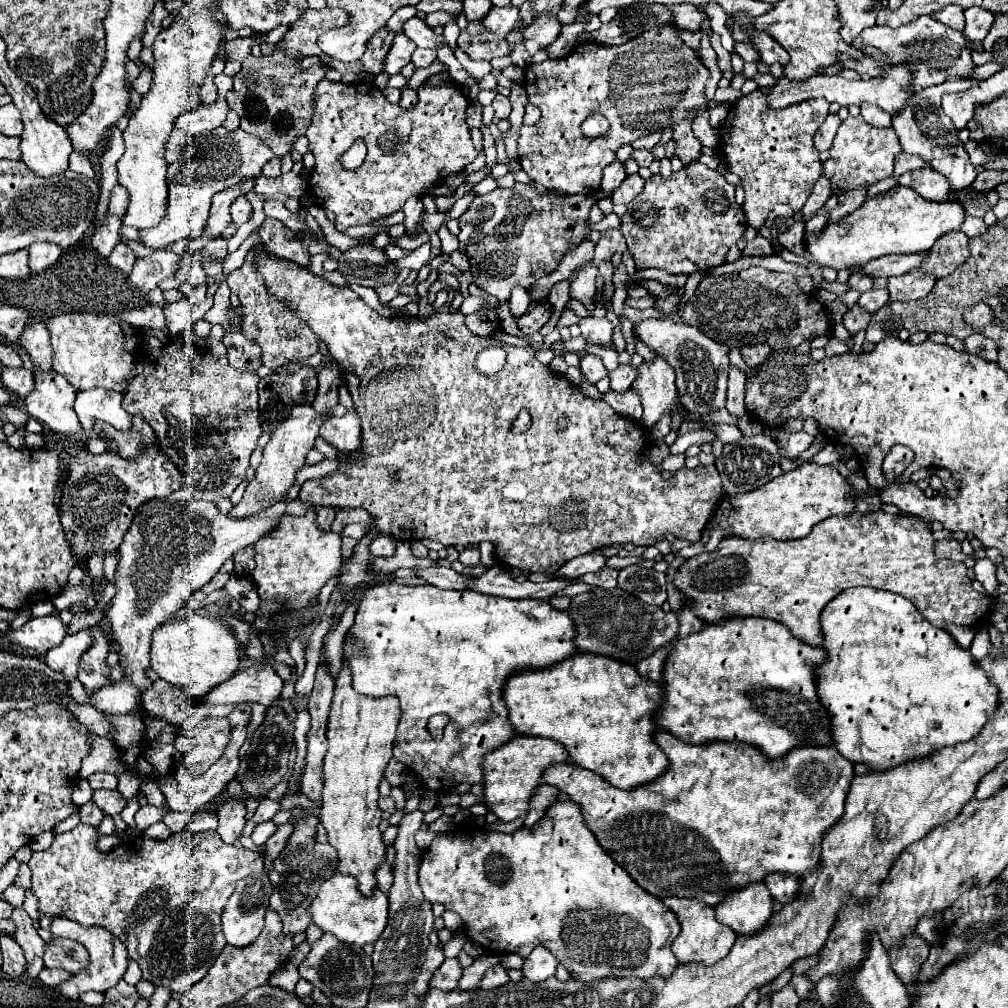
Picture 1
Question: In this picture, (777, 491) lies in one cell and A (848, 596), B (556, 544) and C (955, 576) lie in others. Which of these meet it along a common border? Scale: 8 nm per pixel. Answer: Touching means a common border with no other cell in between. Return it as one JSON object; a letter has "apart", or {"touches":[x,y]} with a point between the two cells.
{"A":"apart","B":{"touches":[709,519]},"C":{"touches":[770,536]}}

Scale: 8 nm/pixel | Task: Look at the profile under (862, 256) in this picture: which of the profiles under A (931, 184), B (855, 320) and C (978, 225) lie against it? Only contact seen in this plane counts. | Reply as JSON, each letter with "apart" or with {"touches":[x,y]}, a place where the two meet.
{"A":{"touches":[924,197]},"B":"apart","C":{"touches":[962,222]}}

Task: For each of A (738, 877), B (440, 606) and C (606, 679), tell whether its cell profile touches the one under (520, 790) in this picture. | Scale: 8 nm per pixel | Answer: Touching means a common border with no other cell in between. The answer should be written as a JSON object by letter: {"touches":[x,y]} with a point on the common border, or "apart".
{"A":{"touches":[551,765]},"B":{"touches":[492,750]},"C":{"touches":[547,738]}}

